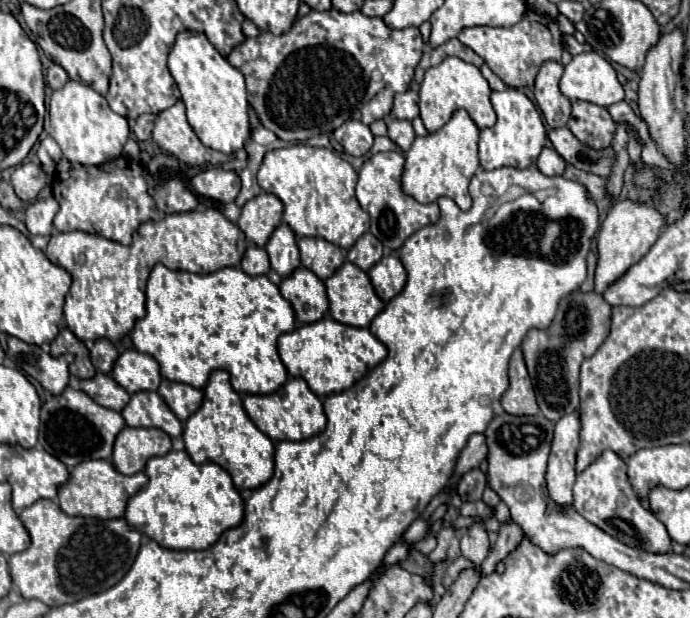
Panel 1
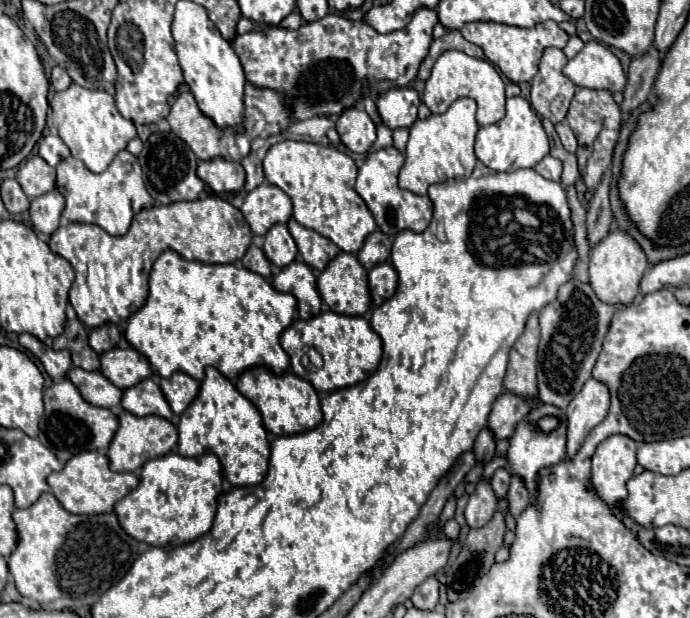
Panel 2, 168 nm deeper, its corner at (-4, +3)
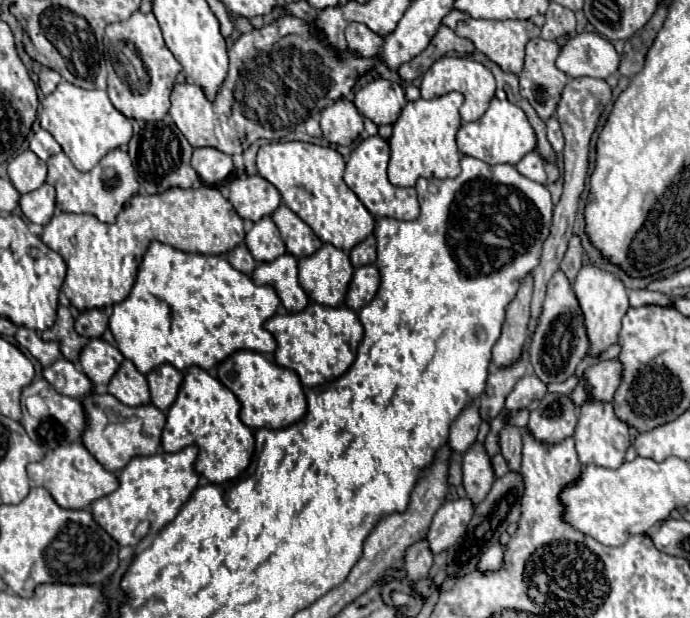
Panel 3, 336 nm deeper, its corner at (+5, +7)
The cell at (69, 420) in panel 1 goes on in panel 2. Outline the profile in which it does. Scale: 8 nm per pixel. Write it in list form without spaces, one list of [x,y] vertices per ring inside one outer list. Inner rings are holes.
[[[68,378],[44,390],[44,416],[40,420],[38,440],[46,448],[50,448],[60,462],[68,462],[72,456],[84,450],[102,450],[102,452],[108,450],[116,434],[116,428],[118,428],[118,416],[108,408],[88,404],[80,396],[80,390]]]

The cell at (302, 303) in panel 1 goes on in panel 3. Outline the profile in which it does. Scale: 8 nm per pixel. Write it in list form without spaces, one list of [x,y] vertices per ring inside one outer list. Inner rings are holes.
[[[283,254],[271,262],[259,264],[253,270],[251,278],[255,280],[255,284],[267,284],[275,288],[287,312],[301,312],[307,306],[307,294],[297,280],[297,272],[297,258]]]

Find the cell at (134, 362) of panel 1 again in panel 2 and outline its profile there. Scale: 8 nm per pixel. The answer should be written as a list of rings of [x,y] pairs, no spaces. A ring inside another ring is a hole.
[[[112,348],[100,356],[100,364],[100,372],[120,390],[132,388],[140,380],[154,376],[148,358],[134,348]]]

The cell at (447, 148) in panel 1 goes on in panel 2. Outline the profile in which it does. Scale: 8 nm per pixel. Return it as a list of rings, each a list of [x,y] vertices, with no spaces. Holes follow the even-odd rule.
[[[472,98],[456,100],[444,114],[432,114],[428,120],[416,120],[410,128],[410,140],[406,146],[406,162],[400,170],[398,184],[414,194],[428,194],[432,184],[470,176],[476,166],[474,140],[478,132],[476,102]]]

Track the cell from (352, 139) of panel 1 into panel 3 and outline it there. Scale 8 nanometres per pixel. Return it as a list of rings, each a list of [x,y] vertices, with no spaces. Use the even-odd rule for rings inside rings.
[[[341,98],[321,112],[323,138],[331,144],[349,146],[363,132],[363,116],[357,112],[355,104]]]

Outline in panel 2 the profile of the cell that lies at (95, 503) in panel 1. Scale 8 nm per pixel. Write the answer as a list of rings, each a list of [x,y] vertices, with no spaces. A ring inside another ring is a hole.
[[[80,452],[72,456],[72,460],[66,462],[64,470],[52,472],[48,476],[48,484],[52,488],[52,494],[58,498],[58,502],[72,514],[104,514],[112,512],[114,504],[122,500],[136,484],[140,484],[138,474],[134,472],[112,472],[110,460],[104,452]]]

